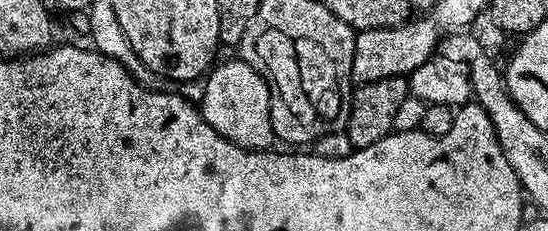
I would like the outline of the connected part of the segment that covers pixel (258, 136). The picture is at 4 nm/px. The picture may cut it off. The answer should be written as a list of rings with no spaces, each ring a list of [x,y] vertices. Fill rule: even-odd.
[[[233,57],[229,63],[219,63],[207,72],[203,80],[204,94],[199,96],[198,106],[204,120],[234,145],[249,149],[271,148],[274,95],[268,80],[239,57]]]

